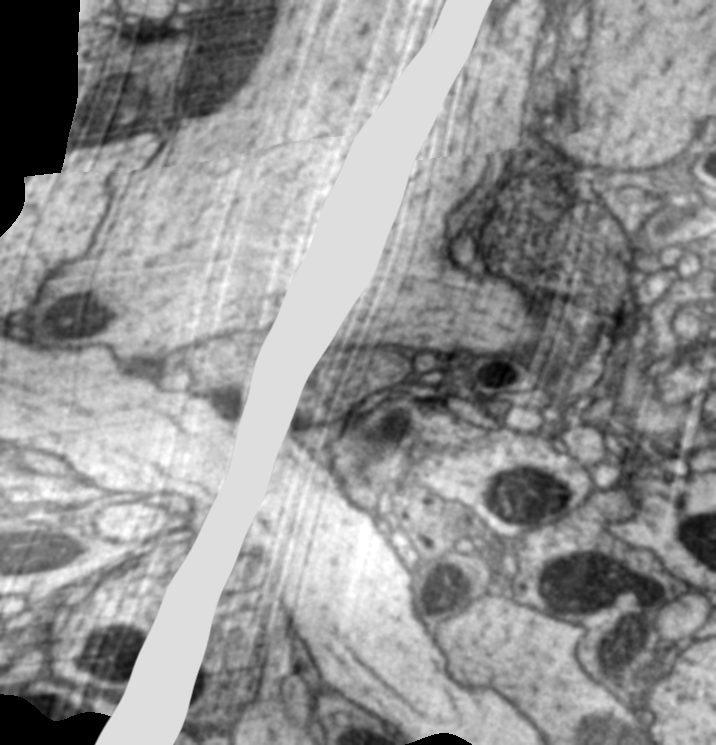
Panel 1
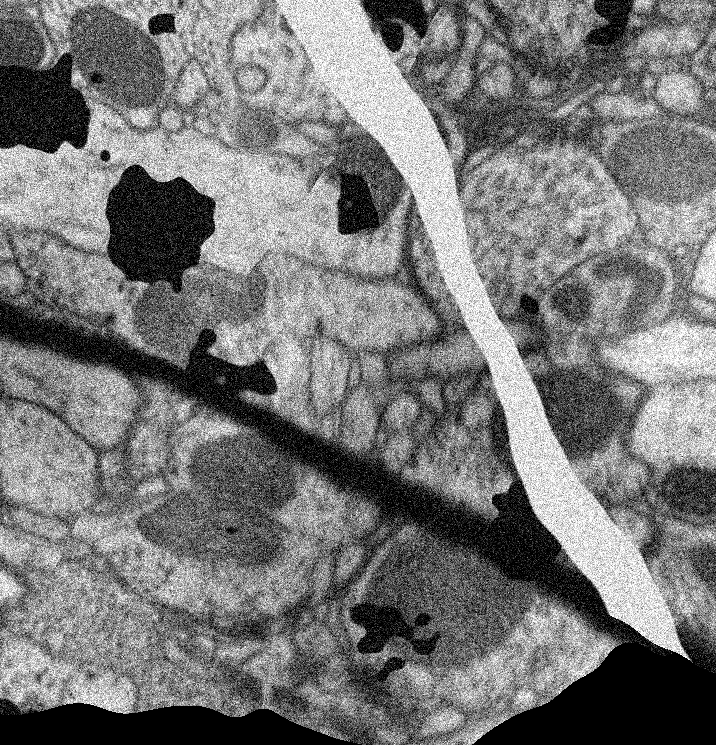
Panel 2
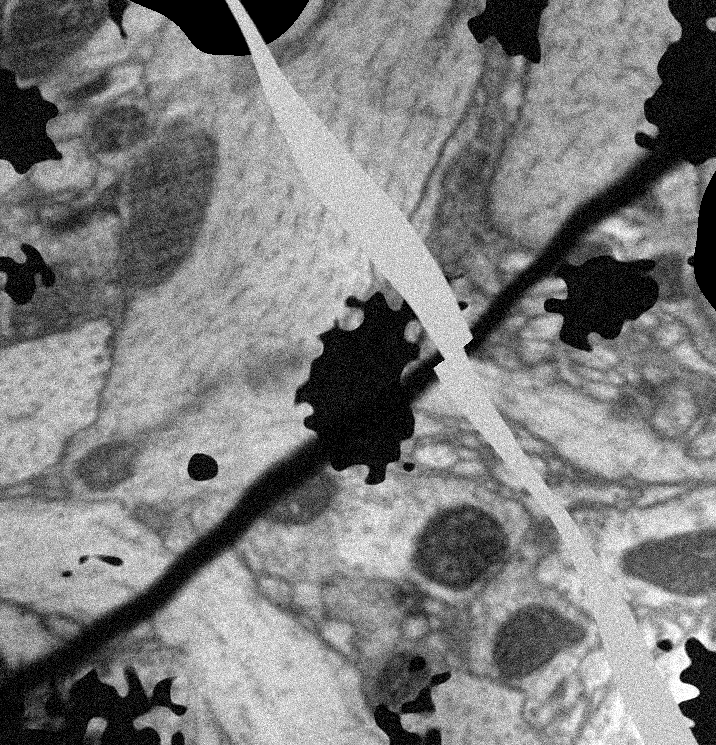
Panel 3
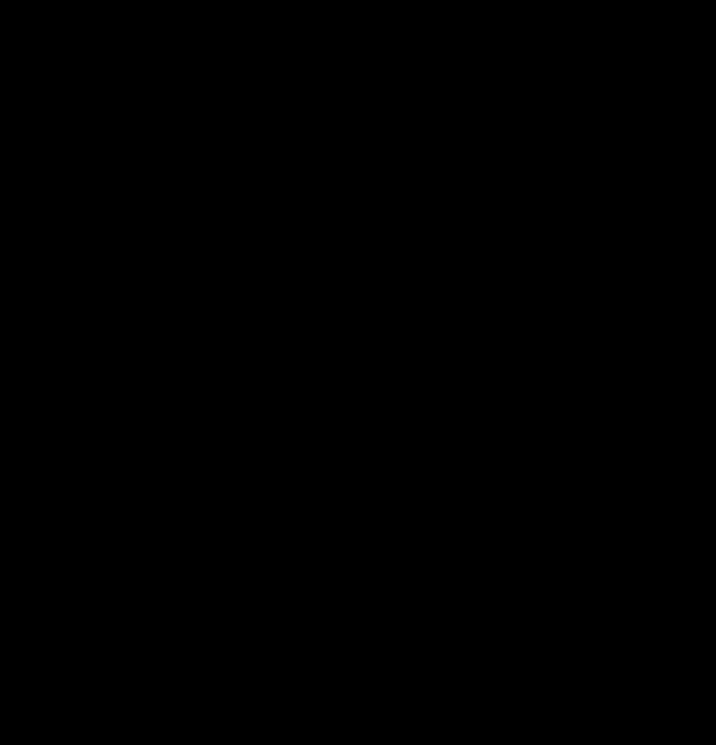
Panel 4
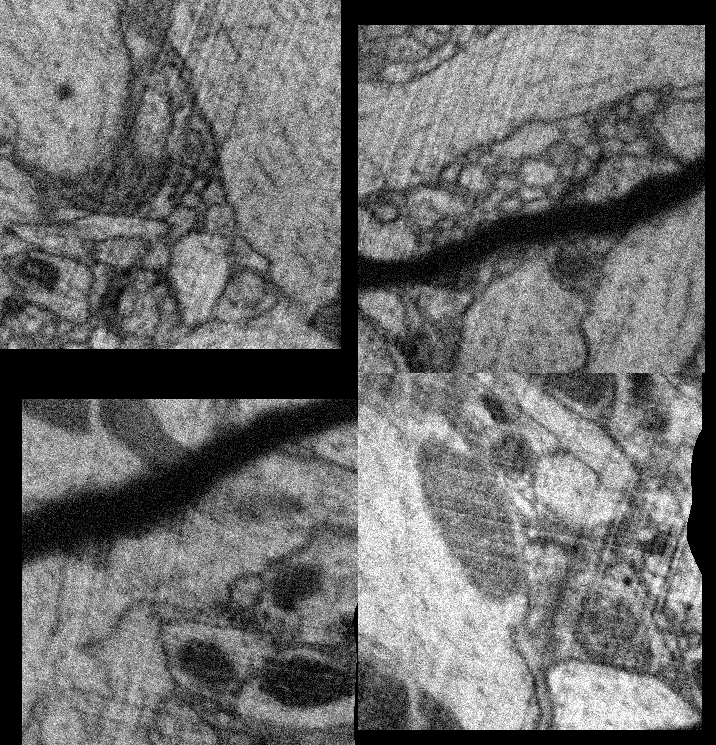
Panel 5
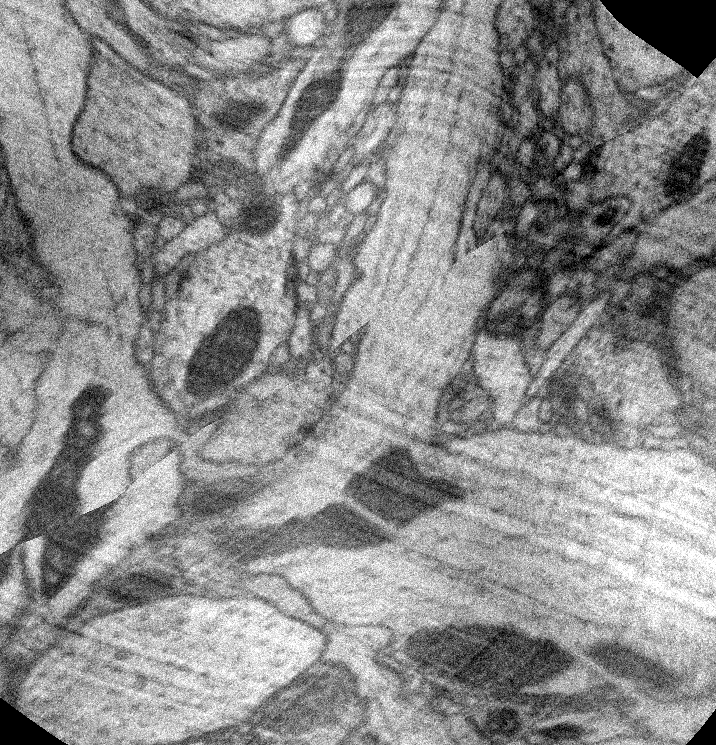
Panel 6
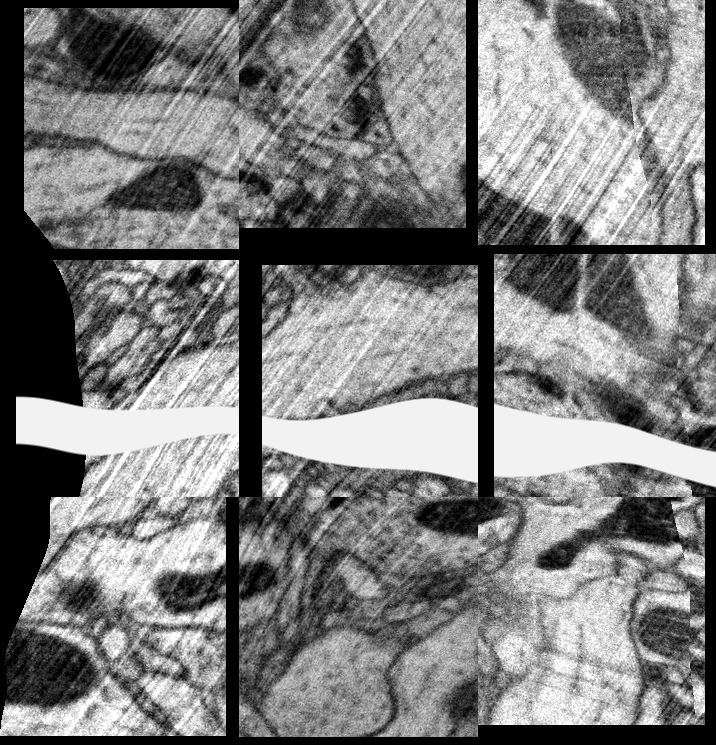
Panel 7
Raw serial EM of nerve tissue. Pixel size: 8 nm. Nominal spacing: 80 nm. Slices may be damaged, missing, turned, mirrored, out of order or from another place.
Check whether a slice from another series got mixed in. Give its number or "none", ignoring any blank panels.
2

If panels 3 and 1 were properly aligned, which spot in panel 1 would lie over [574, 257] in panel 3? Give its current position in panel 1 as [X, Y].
[677, 221]

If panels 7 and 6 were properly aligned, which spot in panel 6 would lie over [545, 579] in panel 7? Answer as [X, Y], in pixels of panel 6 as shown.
[76, 379]

